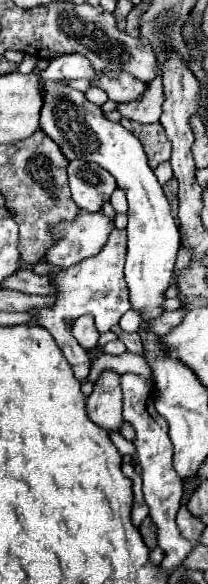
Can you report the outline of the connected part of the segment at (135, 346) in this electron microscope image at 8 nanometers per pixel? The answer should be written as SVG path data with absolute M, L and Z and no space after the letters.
M118 327L118 331L114 331L118 335L118 339L126 345L126 349L130 353L136 353L136 355L144 355L144 347L142 347L142 337L138 333L126 333Z

